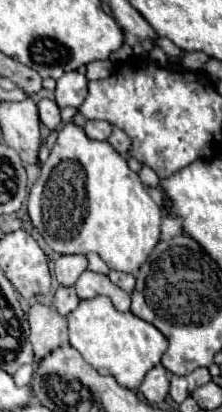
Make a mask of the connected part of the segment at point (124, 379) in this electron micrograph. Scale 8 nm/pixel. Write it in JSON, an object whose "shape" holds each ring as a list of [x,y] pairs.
{"shape":[[[109,297],[81,301],[79,307],[67,319],[69,341],[83,355],[83,359],[101,375],[115,377],[117,383],[127,389],[137,389],[143,383],[147,371],[161,363],[161,357],[169,345],[155,325],[135,317],[129,311],[117,311]]]}

